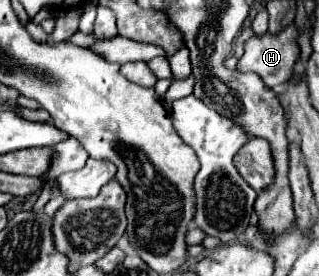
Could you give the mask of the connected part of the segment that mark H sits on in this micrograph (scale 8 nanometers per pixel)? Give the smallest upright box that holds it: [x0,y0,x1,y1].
[237,23,301,87]

